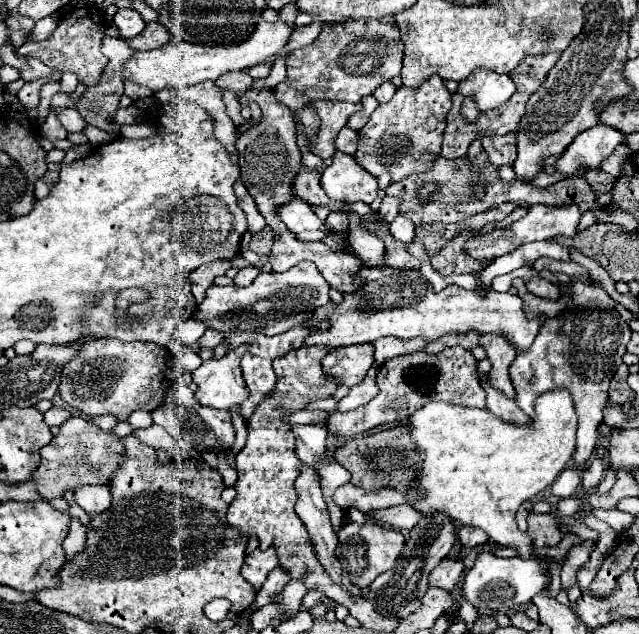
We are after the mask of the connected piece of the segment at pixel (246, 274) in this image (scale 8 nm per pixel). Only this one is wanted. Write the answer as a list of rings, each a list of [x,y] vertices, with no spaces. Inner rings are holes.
[[[254,266],[242,268],[242,270],[236,274],[234,284],[236,284],[236,286],[248,286],[248,284],[258,276],[258,274],[260,274],[260,270],[258,270],[258,268],[254,268]]]

